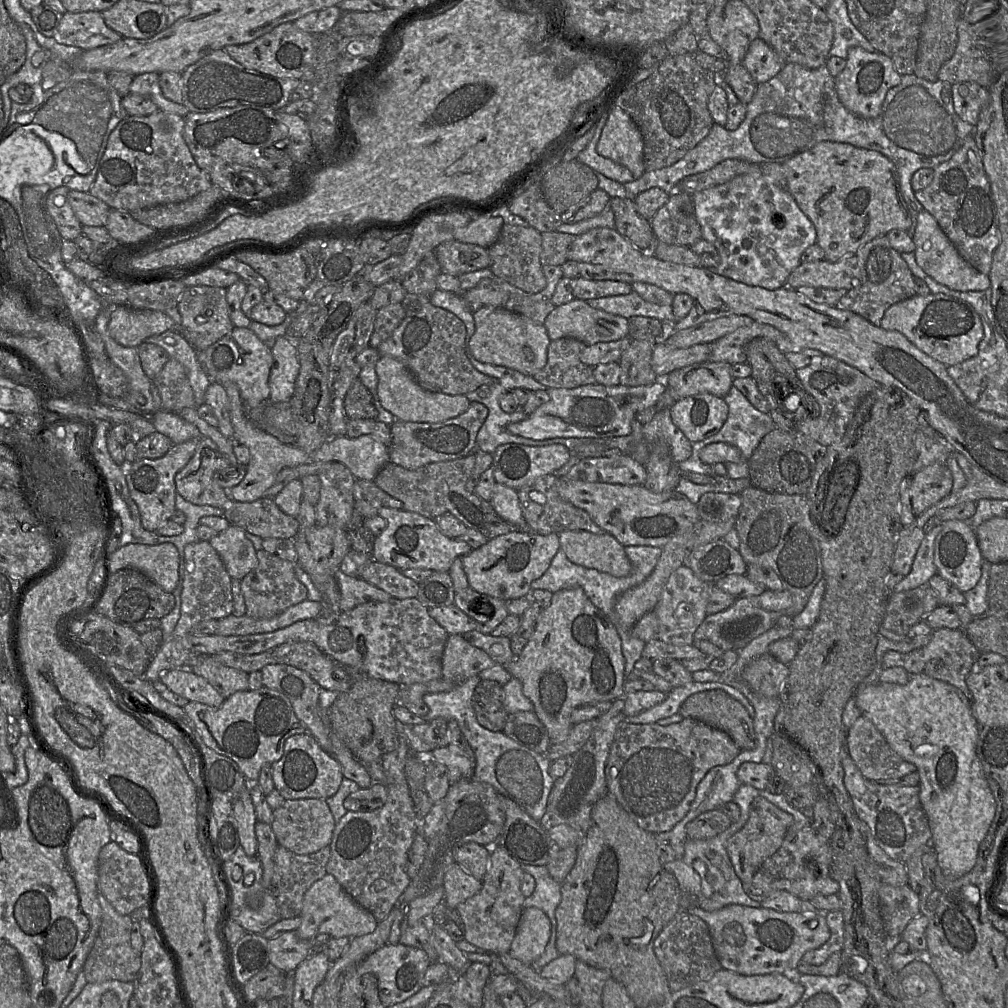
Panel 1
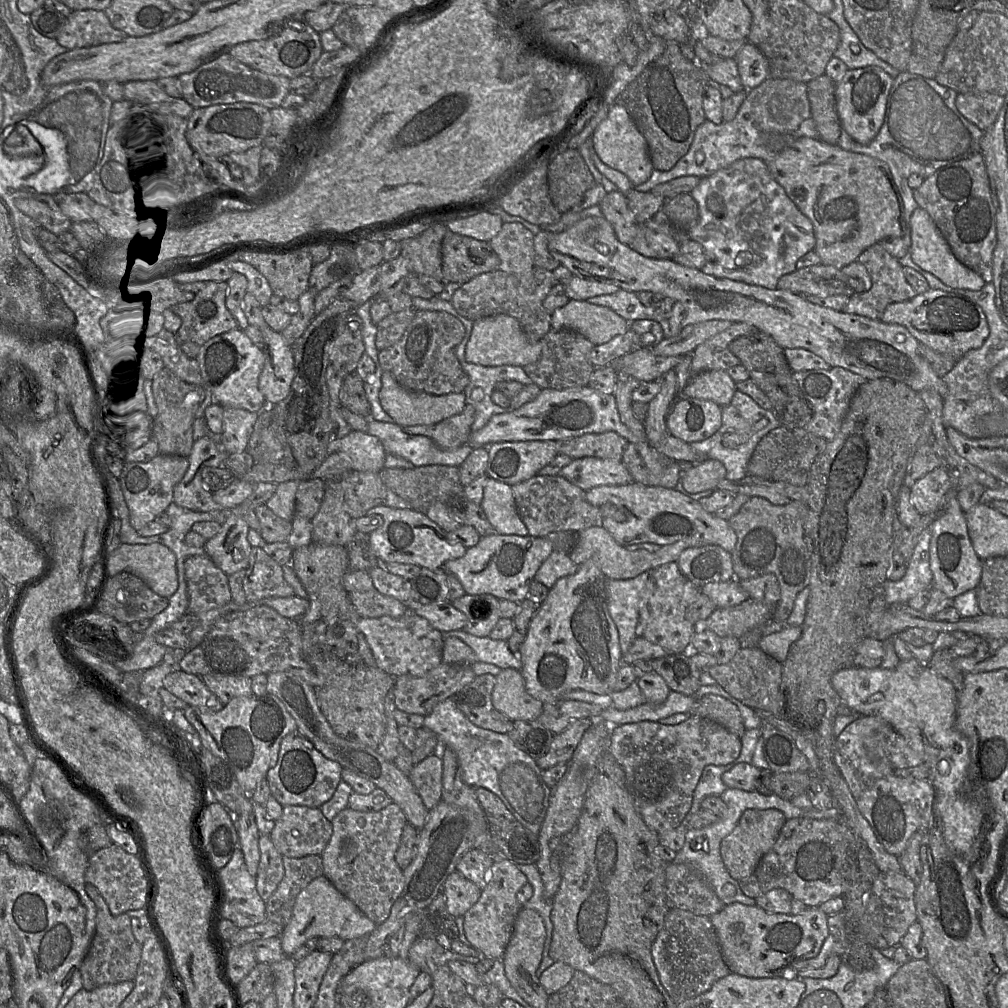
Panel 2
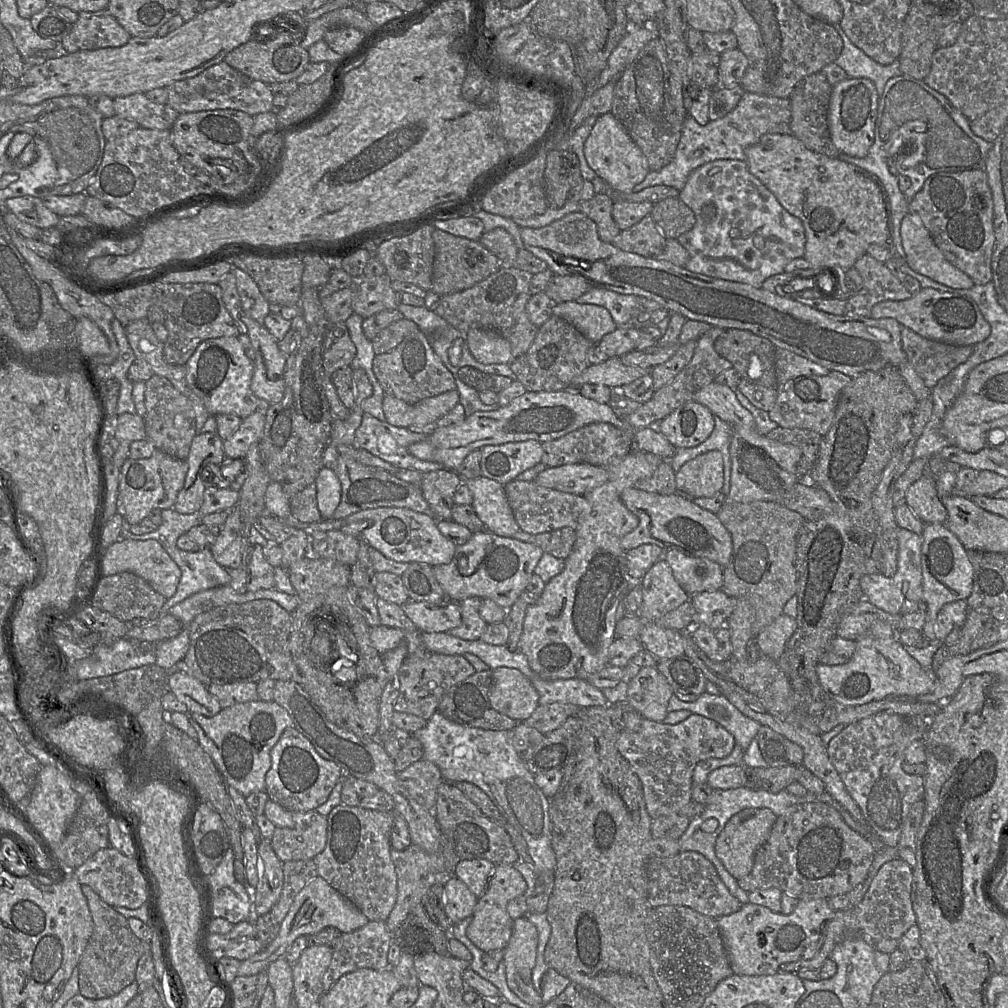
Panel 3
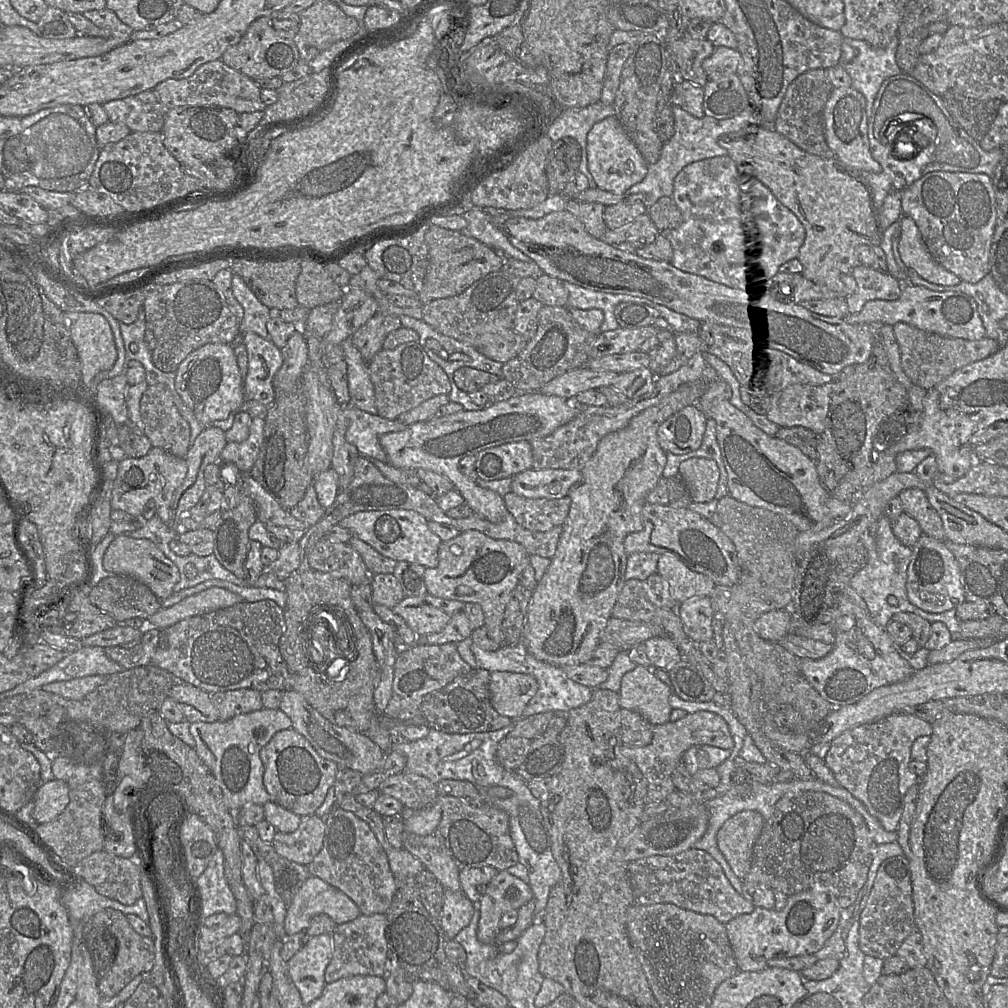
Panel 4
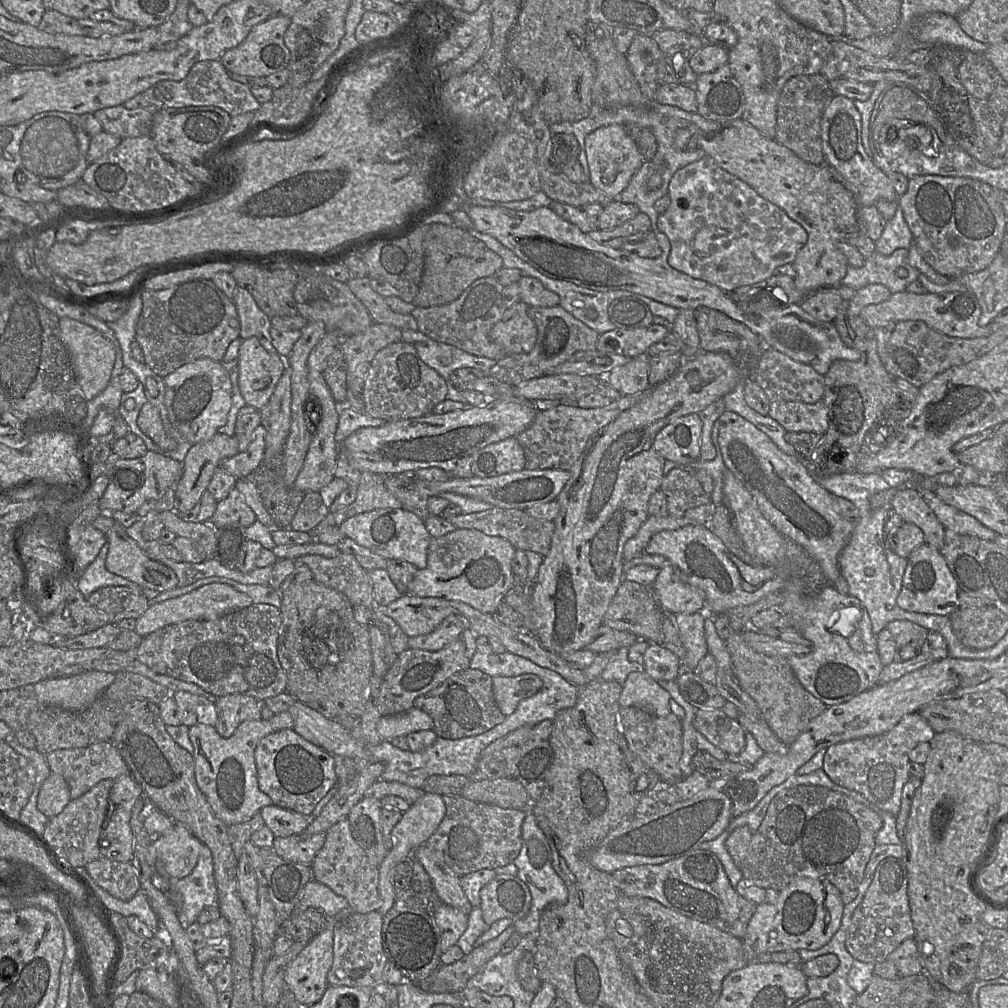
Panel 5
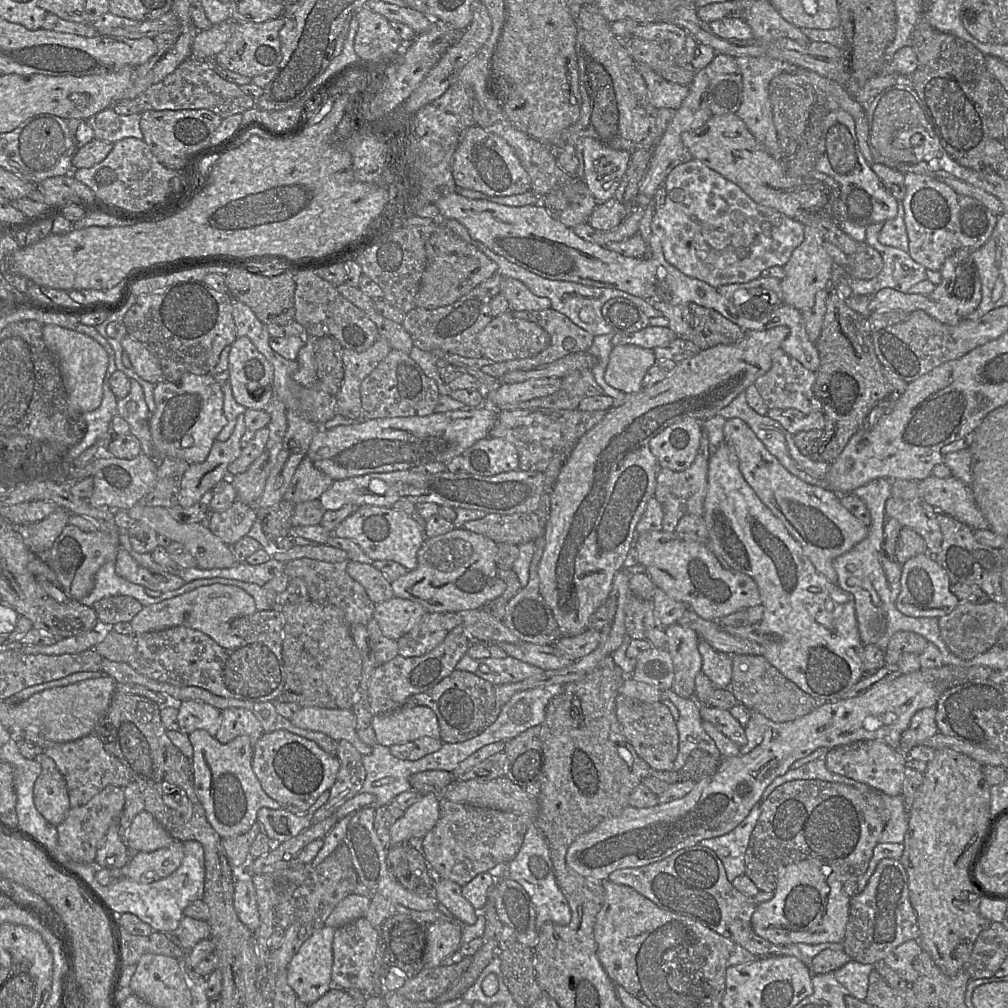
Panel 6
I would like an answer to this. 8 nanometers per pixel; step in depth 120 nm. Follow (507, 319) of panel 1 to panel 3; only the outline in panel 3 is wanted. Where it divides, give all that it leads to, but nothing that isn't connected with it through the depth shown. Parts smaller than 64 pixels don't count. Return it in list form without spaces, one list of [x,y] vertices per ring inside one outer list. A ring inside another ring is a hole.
[[[470,329],[467,341],[472,356],[482,364],[510,364],[514,360],[510,343],[496,331]]]

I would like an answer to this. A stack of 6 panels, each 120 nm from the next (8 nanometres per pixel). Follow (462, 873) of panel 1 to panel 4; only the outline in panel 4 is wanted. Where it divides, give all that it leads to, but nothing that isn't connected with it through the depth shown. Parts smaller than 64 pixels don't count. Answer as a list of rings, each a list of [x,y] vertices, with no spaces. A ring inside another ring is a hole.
[[[444,890],[440,925],[448,940],[454,937],[471,921],[475,904],[460,891]]]

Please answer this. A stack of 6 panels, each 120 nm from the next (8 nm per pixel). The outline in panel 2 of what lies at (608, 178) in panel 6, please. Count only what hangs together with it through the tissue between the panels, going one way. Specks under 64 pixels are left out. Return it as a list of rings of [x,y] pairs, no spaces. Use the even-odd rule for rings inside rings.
[[[618,104],[610,106],[607,116],[592,134],[594,149],[607,166],[628,177],[633,186],[646,182],[653,171],[647,142],[637,129],[627,110]]]

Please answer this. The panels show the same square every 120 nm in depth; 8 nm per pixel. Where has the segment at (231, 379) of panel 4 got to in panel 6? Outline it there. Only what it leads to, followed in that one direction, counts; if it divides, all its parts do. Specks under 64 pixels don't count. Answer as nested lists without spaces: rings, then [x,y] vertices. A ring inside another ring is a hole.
[[[185,373],[178,382],[159,382],[154,388],[154,401],[156,408],[149,418],[149,430],[158,455],[183,459],[189,464],[204,462],[217,435],[227,424],[223,412],[223,391],[215,378],[210,374]]]

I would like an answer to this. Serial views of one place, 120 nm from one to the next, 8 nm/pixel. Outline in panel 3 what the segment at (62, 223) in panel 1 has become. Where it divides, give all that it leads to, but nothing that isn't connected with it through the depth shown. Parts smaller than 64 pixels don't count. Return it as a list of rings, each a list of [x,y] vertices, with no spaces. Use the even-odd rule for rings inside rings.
[[[21,196],[6,201],[8,210],[19,219],[40,229],[55,227],[60,216],[48,209],[41,198]]]

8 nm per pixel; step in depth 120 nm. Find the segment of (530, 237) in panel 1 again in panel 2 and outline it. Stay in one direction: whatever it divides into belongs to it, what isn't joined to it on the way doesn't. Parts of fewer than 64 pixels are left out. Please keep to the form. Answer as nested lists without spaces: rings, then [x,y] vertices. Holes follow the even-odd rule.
[[[503,223],[489,244],[499,258],[498,270],[531,278],[534,266],[534,236],[521,223]]]

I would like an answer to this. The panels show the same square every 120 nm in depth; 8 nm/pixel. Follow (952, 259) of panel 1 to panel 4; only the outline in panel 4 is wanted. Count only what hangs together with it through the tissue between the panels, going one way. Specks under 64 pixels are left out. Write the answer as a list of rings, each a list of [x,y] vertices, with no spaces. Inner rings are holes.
[[[902,216],[900,224],[899,253],[908,270],[913,270],[926,281],[941,286],[953,286],[961,282],[958,276],[934,260],[913,219]]]

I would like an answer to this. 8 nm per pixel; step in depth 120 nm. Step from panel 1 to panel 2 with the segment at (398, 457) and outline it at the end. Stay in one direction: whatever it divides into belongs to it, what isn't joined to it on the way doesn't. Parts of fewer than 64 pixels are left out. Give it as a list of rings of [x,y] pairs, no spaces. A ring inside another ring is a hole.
[[[466,405],[463,411],[434,425],[402,427],[409,435],[422,435],[430,438],[438,447],[452,450],[468,443],[471,426],[476,419],[475,408]]]

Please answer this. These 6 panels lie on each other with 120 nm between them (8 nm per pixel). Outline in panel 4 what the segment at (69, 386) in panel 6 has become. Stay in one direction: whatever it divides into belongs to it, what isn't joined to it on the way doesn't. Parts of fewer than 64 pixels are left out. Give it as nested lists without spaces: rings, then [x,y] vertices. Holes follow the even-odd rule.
[[[64,312],[68,330],[82,365],[82,385],[85,391],[95,376],[110,370],[117,360],[117,348],[108,321],[100,314]]]

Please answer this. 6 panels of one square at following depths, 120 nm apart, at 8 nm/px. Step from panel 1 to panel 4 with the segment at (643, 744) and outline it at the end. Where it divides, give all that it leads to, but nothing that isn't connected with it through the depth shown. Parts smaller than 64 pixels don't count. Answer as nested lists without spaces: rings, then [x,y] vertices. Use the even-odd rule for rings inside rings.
[[[698,711],[676,722],[653,726],[652,741],[647,746],[632,747],[622,744],[621,753],[636,764],[647,781],[646,806],[667,802],[668,796],[676,790],[672,774],[682,762],[683,754],[692,746],[702,745],[732,750],[734,741],[728,724],[721,716],[708,711]]]

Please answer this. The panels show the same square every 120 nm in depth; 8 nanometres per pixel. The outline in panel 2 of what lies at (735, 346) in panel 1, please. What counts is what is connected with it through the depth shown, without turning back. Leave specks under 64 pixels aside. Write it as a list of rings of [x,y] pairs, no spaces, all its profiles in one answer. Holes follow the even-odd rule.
[[[745,322],[733,323],[728,329],[706,340],[692,353],[691,377],[704,371],[728,370],[741,364],[730,351],[729,345],[736,338],[757,329]]]

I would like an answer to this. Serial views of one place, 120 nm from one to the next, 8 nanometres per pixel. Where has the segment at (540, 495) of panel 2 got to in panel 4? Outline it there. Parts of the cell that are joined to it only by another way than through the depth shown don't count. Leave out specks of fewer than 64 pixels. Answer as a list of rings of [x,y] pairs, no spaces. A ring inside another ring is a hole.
[[[509,491],[503,496],[507,511],[522,527],[531,531],[545,532],[555,526],[562,526],[568,516],[571,500],[568,496],[560,499],[525,498]]]

